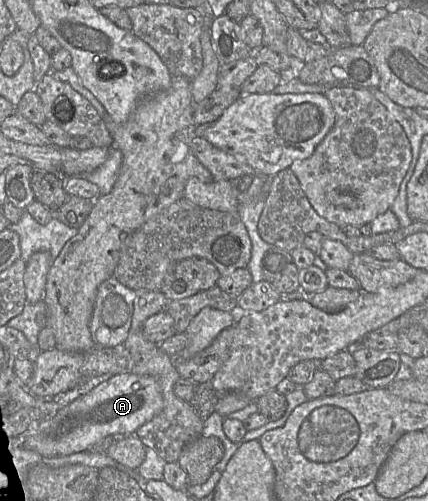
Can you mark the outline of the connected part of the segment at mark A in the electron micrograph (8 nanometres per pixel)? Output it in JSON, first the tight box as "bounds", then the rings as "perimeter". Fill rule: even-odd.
{"bounds":[17,373,163,456],"perimeter":[[[122,373],[103,382],[63,405],[53,415],[44,415],[33,420],[18,436],[17,447],[27,447],[42,456],[65,456],[86,450],[93,450],[109,436],[134,435],[138,428],[156,416],[163,407],[160,385],[152,376]]]}

